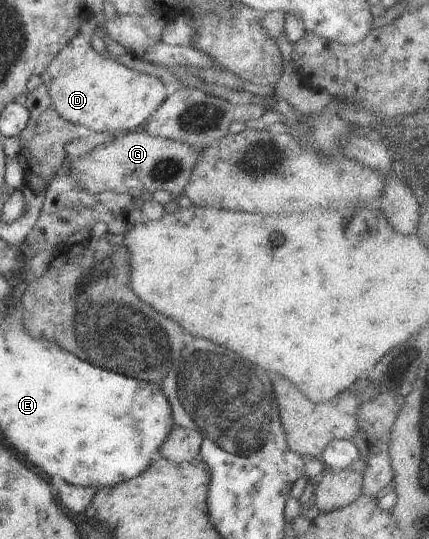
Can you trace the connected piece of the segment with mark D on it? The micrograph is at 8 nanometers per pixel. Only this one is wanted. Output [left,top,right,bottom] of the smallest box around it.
[41,16,172,135]

